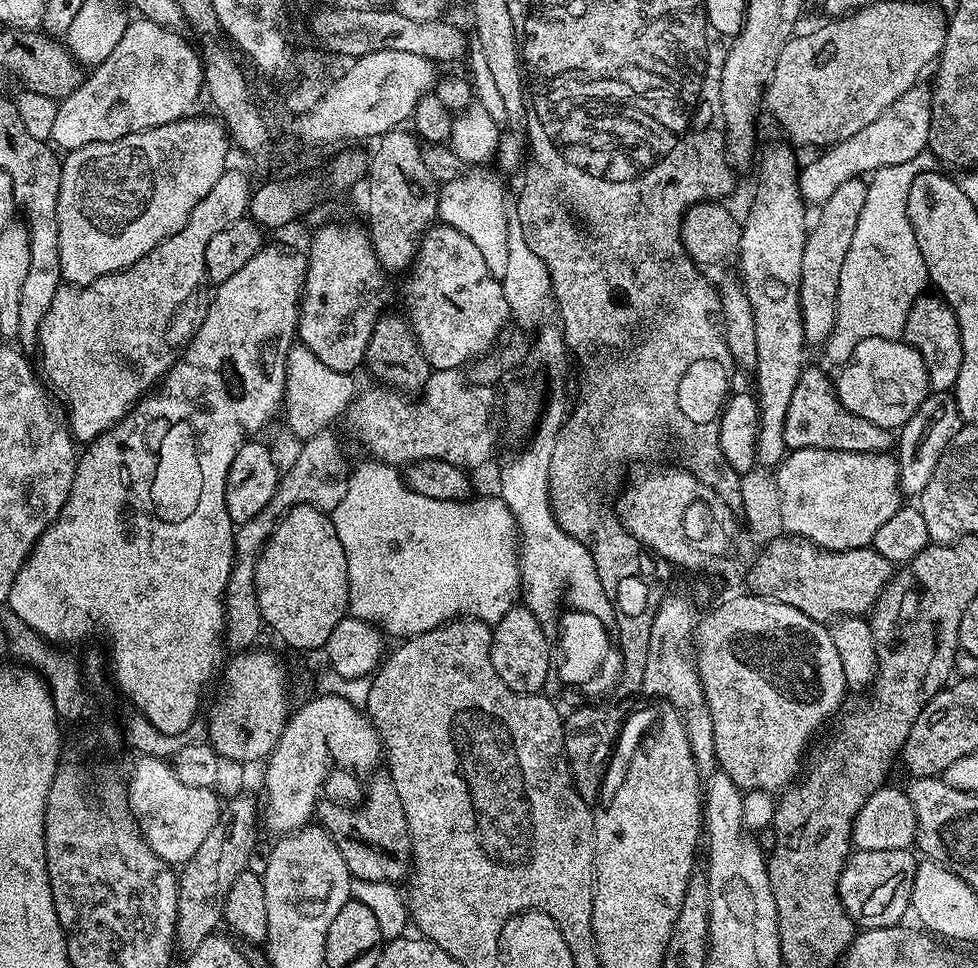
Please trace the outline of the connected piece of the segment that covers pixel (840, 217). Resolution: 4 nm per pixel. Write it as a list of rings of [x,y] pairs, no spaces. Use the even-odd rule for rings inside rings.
[[[860,176],[850,178],[826,198],[826,202],[819,205],[820,217],[816,220],[816,229],[813,227],[808,233],[808,241],[802,250],[802,282],[800,283],[800,309],[802,310],[802,330],[805,341],[809,345],[820,344],[832,332],[832,326],[837,325],[836,319],[836,295],[839,288],[839,274],[842,272],[842,264],[846,259],[854,235],[854,226],[858,226],[858,214],[862,214],[862,205],[866,203],[867,183]]]

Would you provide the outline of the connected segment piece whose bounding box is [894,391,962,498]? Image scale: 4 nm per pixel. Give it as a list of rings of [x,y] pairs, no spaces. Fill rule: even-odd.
[[[951,391],[932,392],[924,397],[918,410],[899,429],[898,447],[894,452],[900,475],[900,491],[905,497],[919,497],[926,482],[930,482],[930,474],[934,474],[934,466],[938,466],[938,458],[946,450],[954,434],[960,432],[961,427],[960,411]]]

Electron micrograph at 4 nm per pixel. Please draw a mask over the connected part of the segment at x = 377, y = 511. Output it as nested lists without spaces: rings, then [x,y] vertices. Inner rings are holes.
[[[368,458],[365,464],[358,465],[353,472],[351,469],[347,482],[346,494],[342,498],[342,502],[338,502],[336,511],[331,513],[331,518],[334,522],[335,533],[338,534],[338,540],[342,543],[346,555],[347,584],[350,586],[350,594],[348,595],[349,615],[357,617],[359,620],[372,622],[389,637],[400,636],[396,638],[405,640],[426,633],[430,629],[444,624],[447,620],[457,618],[483,620],[485,624],[495,626],[503,615],[521,599],[522,560],[518,555],[516,520],[512,517],[512,512],[503,499],[497,498],[495,495],[493,495],[494,497],[484,496],[481,500],[472,500],[473,498],[439,500],[438,498],[426,497],[425,494],[418,494],[414,489],[408,487],[402,479],[401,473],[393,465],[383,463],[375,458]]]

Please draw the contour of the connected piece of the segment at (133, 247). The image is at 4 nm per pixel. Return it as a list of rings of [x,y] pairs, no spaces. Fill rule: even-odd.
[[[196,115],[117,140],[90,142],[63,157],[58,186],[58,246],[60,274],[69,285],[89,284],[148,256],[154,246],[182,230],[194,206],[210,194],[214,182],[229,167],[230,137],[219,119]]]

